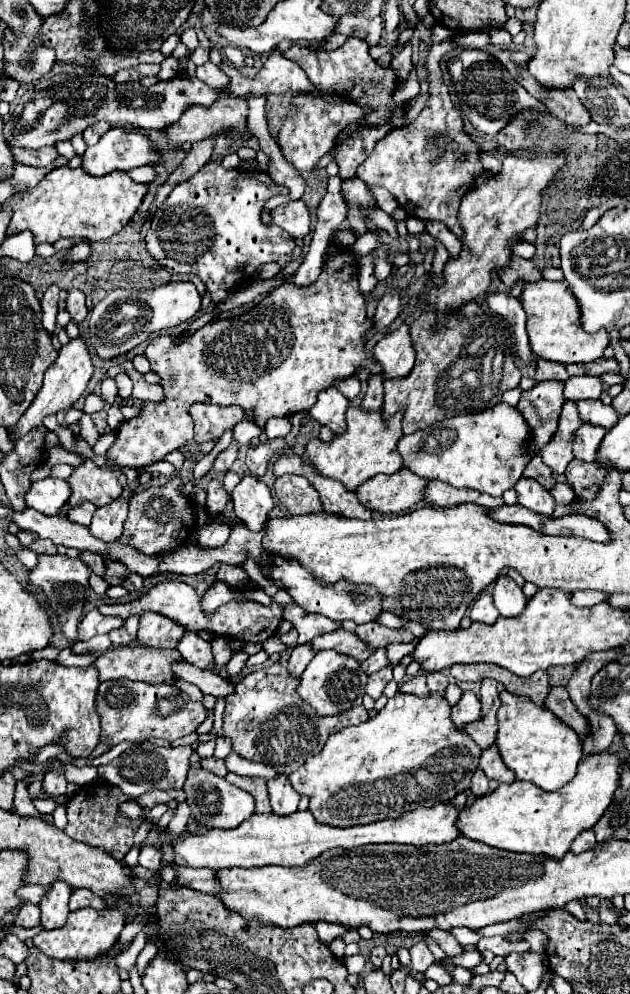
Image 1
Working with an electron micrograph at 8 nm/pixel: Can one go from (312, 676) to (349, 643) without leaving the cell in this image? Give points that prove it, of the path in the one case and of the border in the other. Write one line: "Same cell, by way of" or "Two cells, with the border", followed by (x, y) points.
Two cells, with the border (315, 653), (321, 652), (322, 650), (335, 650), (340, 654), (351, 656), (352, 658), (359, 660), (359, 662)

